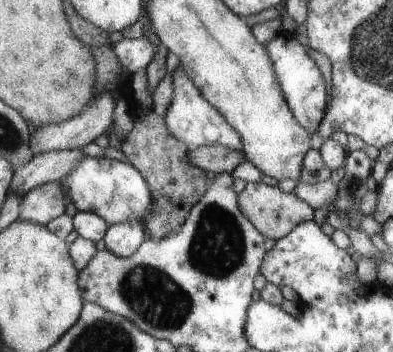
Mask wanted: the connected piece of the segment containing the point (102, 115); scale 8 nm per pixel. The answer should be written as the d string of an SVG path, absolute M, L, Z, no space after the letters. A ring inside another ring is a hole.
M111 92L97 94L97 98L80 115L73 116L73 118L64 122L43 124L43 126L35 128L34 132L31 133L31 140L29 140L31 152L34 153L34 156L37 156L37 154L47 154L47 152L75 150L75 148L93 143L97 137L107 134L107 128L114 122L115 108L116 102Z

